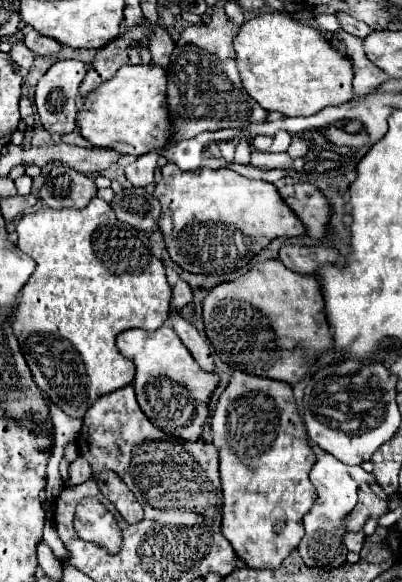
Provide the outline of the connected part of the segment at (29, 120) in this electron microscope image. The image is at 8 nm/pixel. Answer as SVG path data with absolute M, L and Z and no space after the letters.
M26 96L20 98L20 116L28 124L28 128L34 126L34 108L32 108L32 102Z

